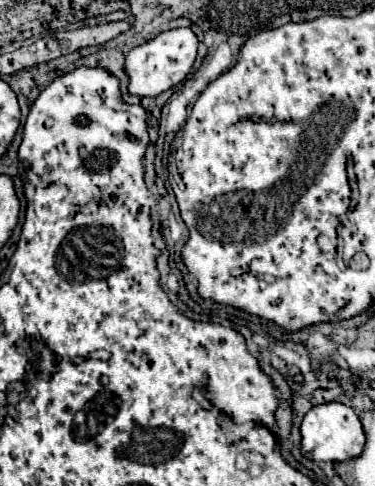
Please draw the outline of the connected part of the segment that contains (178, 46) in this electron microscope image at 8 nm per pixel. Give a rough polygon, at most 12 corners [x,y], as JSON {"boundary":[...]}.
{"boundary":[[189,27],[159,33],[127,55],[129,93],[155,97],[197,57]]}

